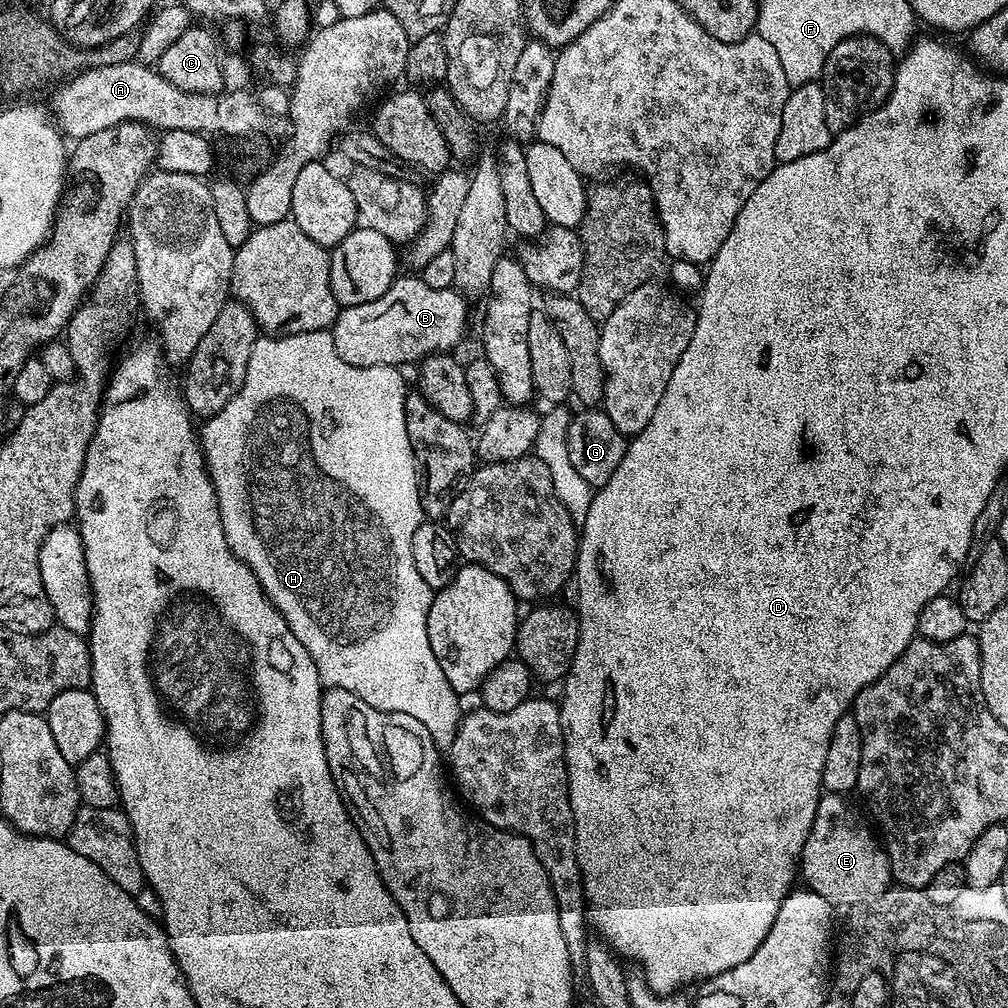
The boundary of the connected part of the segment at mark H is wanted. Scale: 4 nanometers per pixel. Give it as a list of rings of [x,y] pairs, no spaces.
[[[328,330],[293,336],[264,334],[254,342],[254,350],[250,350],[246,378],[238,394],[234,394],[234,398],[230,398],[230,402],[226,402],[218,414],[203,421],[204,428],[202,424],[199,437],[204,449],[204,461],[208,464],[208,476],[212,479],[218,498],[226,542],[232,553],[243,560],[244,565],[258,578],[269,602],[280,611],[282,618],[286,618],[294,638],[306,646],[306,654],[310,654],[318,670],[321,685],[350,690],[350,694],[358,694],[362,702],[370,702],[370,706],[383,712],[401,712],[410,714],[410,718],[418,718],[418,722],[430,730],[430,738],[434,738],[436,747],[447,750],[454,742],[462,716],[456,713],[458,694],[450,682],[446,682],[446,674],[442,674],[442,666],[438,666],[438,658],[434,658],[434,650],[430,650],[430,638],[426,632],[426,618],[434,590],[426,586],[422,574],[418,574],[418,566],[414,566],[414,530],[425,523],[426,517],[419,498],[416,456],[412,453],[412,443],[406,434],[406,387],[400,372],[403,371],[391,364],[359,368],[350,366],[350,362],[342,362],[342,358],[338,358],[338,350],[334,350],[334,338]]]

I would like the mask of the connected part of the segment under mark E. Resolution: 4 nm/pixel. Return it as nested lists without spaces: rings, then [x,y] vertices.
[[[840,794],[821,795],[814,814],[814,826],[804,843],[798,865],[799,875],[811,891],[826,898],[832,905],[851,906],[876,900],[893,883],[888,854],[873,829],[856,817],[856,812]]]

